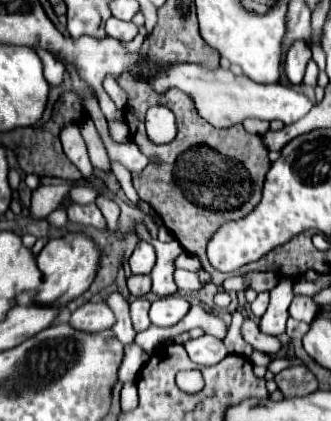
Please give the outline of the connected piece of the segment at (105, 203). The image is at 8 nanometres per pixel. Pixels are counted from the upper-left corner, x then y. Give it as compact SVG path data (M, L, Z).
M99 195L95 203L97 203L97 207L101 209L103 217L107 219L108 229L111 232L115 232L117 228L117 221L119 221L119 205L117 205L113 199L109 199L107 195Z

